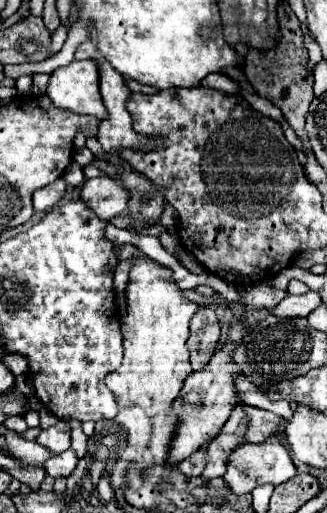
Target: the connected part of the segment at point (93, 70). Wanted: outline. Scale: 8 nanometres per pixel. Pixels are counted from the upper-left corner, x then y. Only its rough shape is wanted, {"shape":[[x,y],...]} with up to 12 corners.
{"shape":[[74,60],[50,74],[56,108],[106,118],[94,60]]}

